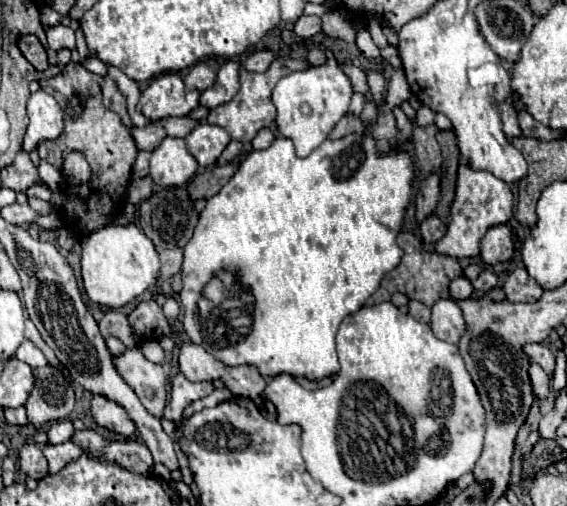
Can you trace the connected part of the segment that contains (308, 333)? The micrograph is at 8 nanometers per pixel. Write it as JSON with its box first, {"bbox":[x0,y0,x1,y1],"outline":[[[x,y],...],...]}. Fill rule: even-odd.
{"bbox":[178,134,414,382],"outline":[[[350,134],[350,136],[340,138],[340,140],[326,140],[308,158],[298,158],[294,154],[294,146],[292,146],[292,142],[288,138],[276,138],[270,148],[250,152],[246,156],[246,160],[240,164],[240,170],[232,176],[232,180],[216,196],[208,198],[206,208],[200,212],[198,226],[194,228],[194,236],[190,238],[190,242],[184,248],[182,292],[178,295],[183,309],[182,323],[189,339],[195,344],[204,346],[208,350],[208,354],[214,354],[214,352],[210,352],[210,340],[204,340],[202,322],[200,322],[200,316],[197,315],[197,312],[200,314],[198,301],[202,296],[204,286],[216,276],[216,272],[226,270],[226,272],[232,272],[250,290],[250,294],[256,298],[256,304],[254,304],[254,314],[248,314],[248,316],[242,316],[242,318],[234,318],[234,320],[224,320],[222,318],[222,322],[212,322],[214,324],[212,328],[206,326],[206,334],[210,334],[210,338],[218,338],[218,342],[222,342],[224,334],[228,334],[228,324],[230,324],[230,338],[242,338],[242,336],[246,336],[252,330],[246,338],[242,338],[242,342],[238,342],[238,346],[224,346],[224,348],[230,348],[230,350],[220,350],[218,352],[218,360],[222,364],[226,364],[226,366],[250,364],[250,366],[256,366],[258,372],[264,378],[274,378],[274,376],[280,376],[280,374],[290,374],[294,378],[308,378],[308,380],[314,382],[314,380],[322,380],[326,376],[336,374],[340,370],[340,364],[338,364],[338,356],[336,356],[334,338],[336,338],[340,322],[346,316],[350,316],[356,310],[360,310],[364,306],[364,302],[372,296],[372,292],[380,286],[382,276],[386,272],[394,270],[400,264],[402,250],[396,244],[396,236],[400,232],[400,226],[402,226],[402,220],[404,220],[404,212],[406,212],[406,206],[410,202],[410,180],[412,178],[414,178],[414,172],[412,172],[412,164],[410,164],[410,154],[406,154],[406,152],[392,152],[392,154],[382,158],[382,156],[376,154],[376,144],[374,144],[370,134]]]}

